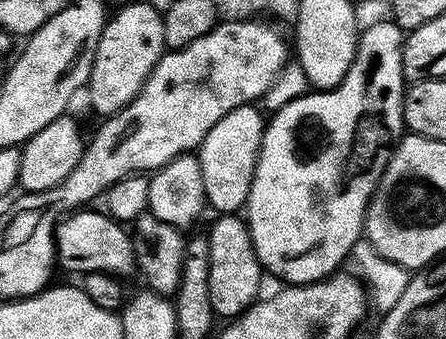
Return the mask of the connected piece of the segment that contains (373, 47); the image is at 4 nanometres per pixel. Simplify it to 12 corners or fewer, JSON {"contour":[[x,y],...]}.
{"contour":[[404,30],[270,114],[245,204],[260,265],[330,277],[404,132]]}

